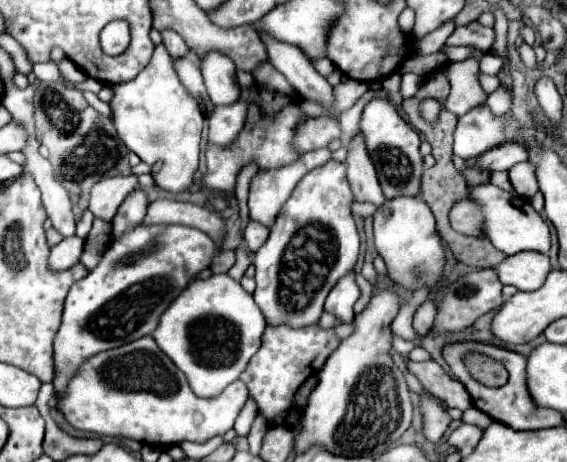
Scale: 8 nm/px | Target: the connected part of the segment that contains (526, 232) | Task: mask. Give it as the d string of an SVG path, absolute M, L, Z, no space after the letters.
M492 183L474 187L474 189L468 189L468 191L470 191L470 199L460 201L450 211L450 223L458 233L478 235L486 227L492 245L506 255L514 255L518 251L548 253L550 229L548 229L546 221L540 217L540 213L534 211L530 201L526 201L524 197L514 195L514 193L510 195L508 191L502 191L500 187L496 187Z

